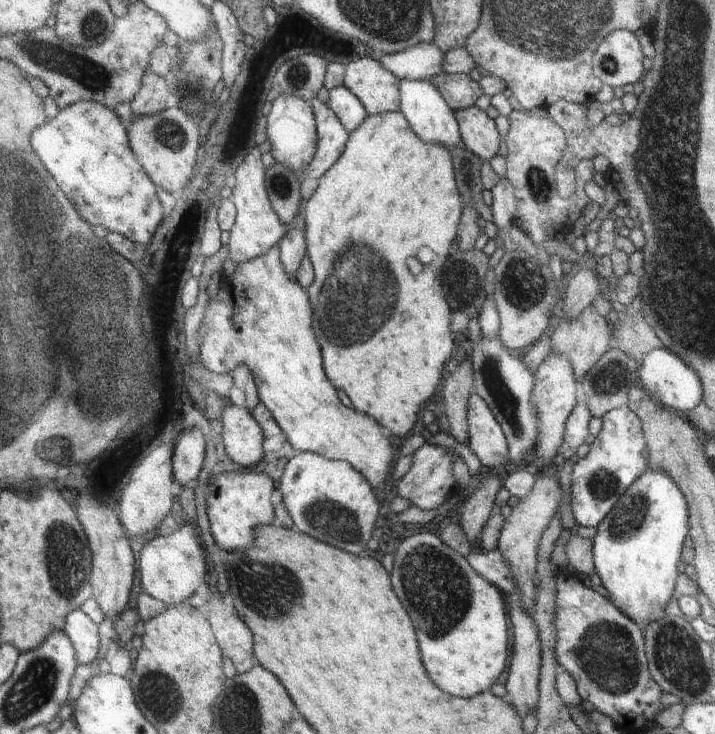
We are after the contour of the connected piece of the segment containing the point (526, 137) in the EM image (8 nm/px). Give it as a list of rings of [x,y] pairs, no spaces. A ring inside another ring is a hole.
[[[514,109],[510,115],[510,128],[505,137],[506,150],[504,156],[507,160],[507,175],[517,192],[514,218],[511,224],[518,226],[525,232],[536,247],[536,258],[541,263],[548,264],[550,256],[543,247],[543,242],[548,240],[543,236],[543,228],[548,222],[558,222],[560,228],[568,228],[573,222],[580,220],[586,212],[588,204],[592,202],[592,194],[588,194],[585,184],[594,178],[594,163],[590,158],[580,162],[580,170],[576,170],[576,194],[571,198],[562,198],[558,191],[558,176],[555,169],[560,158],[566,152],[567,135],[559,123],[550,117],[536,118],[529,111]]]

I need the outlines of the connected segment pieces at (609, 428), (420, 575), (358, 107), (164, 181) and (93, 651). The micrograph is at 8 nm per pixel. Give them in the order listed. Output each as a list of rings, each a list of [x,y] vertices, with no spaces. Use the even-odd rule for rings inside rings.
[[[626,406],[609,410],[601,419],[602,429],[589,444],[589,452],[578,458],[572,470],[569,496],[577,526],[602,524],[623,494],[649,467],[647,439],[639,415]]]
[[[429,532],[414,534],[400,544],[394,556],[392,582],[396,582],[396,594],[404,598],[404,606],[408,606],[412,622],[416,622],[416,630],[420,630],[424,668],[428,674],[432,674],[432,682],[436,682],[440,690],[448,690],[448,694],[464,698],[490,688],[502,674],[508,656],[508,620],[502,594],[494,585],[475,571],[467,557],[446,546],[440,537]]]
[[[344,85],[330,89],[330,100],[327,105],[332,107],[348,132],[358,129],[368,115],[363,103]]]
[[[129,102],[120,104],[114,111],[130,132],[136,156],[140,158],[140,162],[144,162],[148,174],[152,174],[152,180],[172,194],[180,192],[180,188],[192,176],[192,166],[196,162],[196,150],[200,146],[200,117],[187,113],[180,107],[166,108],[151,115],[136,117]]]
[[[78,609],[69,614],[65,631],[70,635],[72,642],[75,642],[79,652],[79,664],[95,666],[102,644],[98,624],[84,609]]]

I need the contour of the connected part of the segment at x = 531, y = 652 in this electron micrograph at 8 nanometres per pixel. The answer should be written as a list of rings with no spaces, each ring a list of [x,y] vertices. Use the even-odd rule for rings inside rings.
[[[512,600],[511,603],[513,604],[511,610],[513,653],[512,662],[503,683],[508,694],[507,701],[512,702],[516,712],[524,717],[529,712],[536,711],[538,706],[538,682],[541,682],[542,678],[540,664],[543,664],[543,660],[540,660],[540,654],[543,654],[543,652],[540,652],[540,650],[543,650],[543,646],[540,646],[541,640],[538,640],[538,628],[536,628],[535,622],[532,622],[530,613],[524,612],[524,608],[518,605],[516,601]]]

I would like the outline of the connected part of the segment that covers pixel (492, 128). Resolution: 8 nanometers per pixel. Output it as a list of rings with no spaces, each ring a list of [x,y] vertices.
[[[476,105],[454,112],[460,123],[465,146],[484,161],[496,156],[500,148],[500,136],[496,124],[486,116],[486,112]]]

